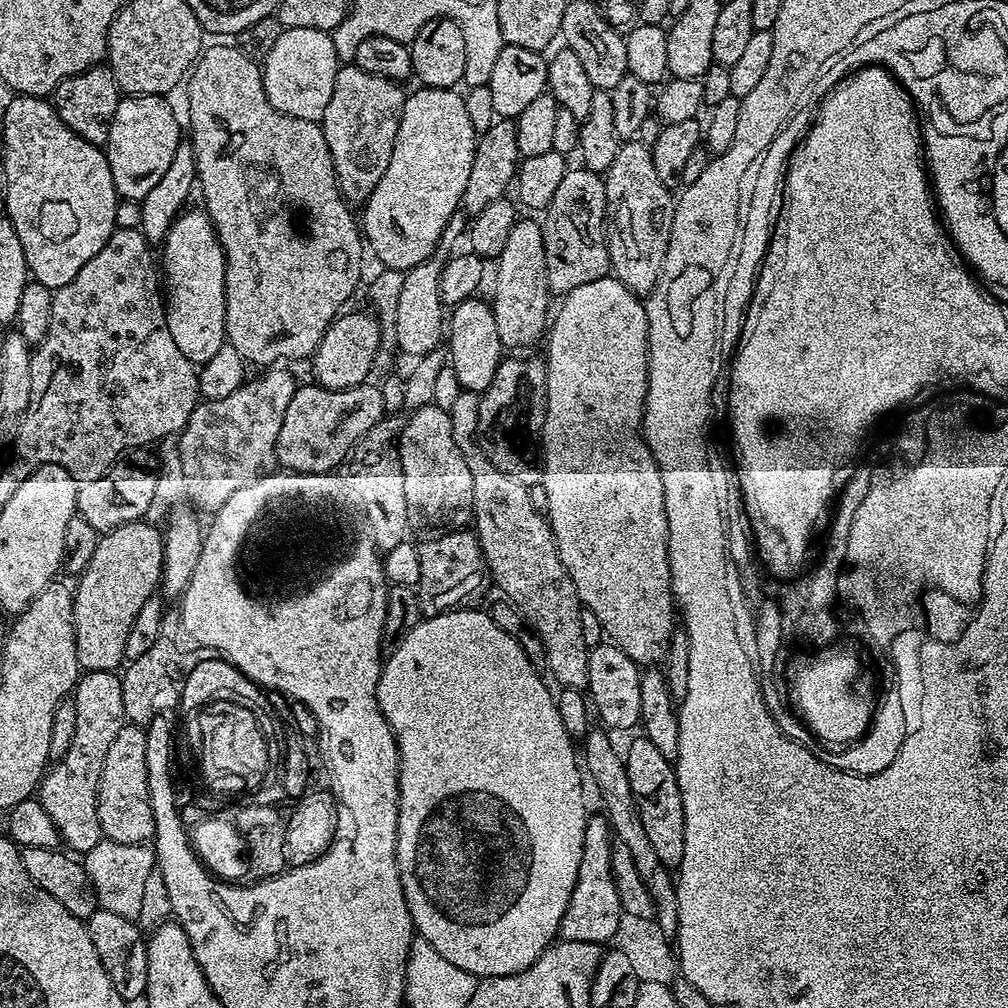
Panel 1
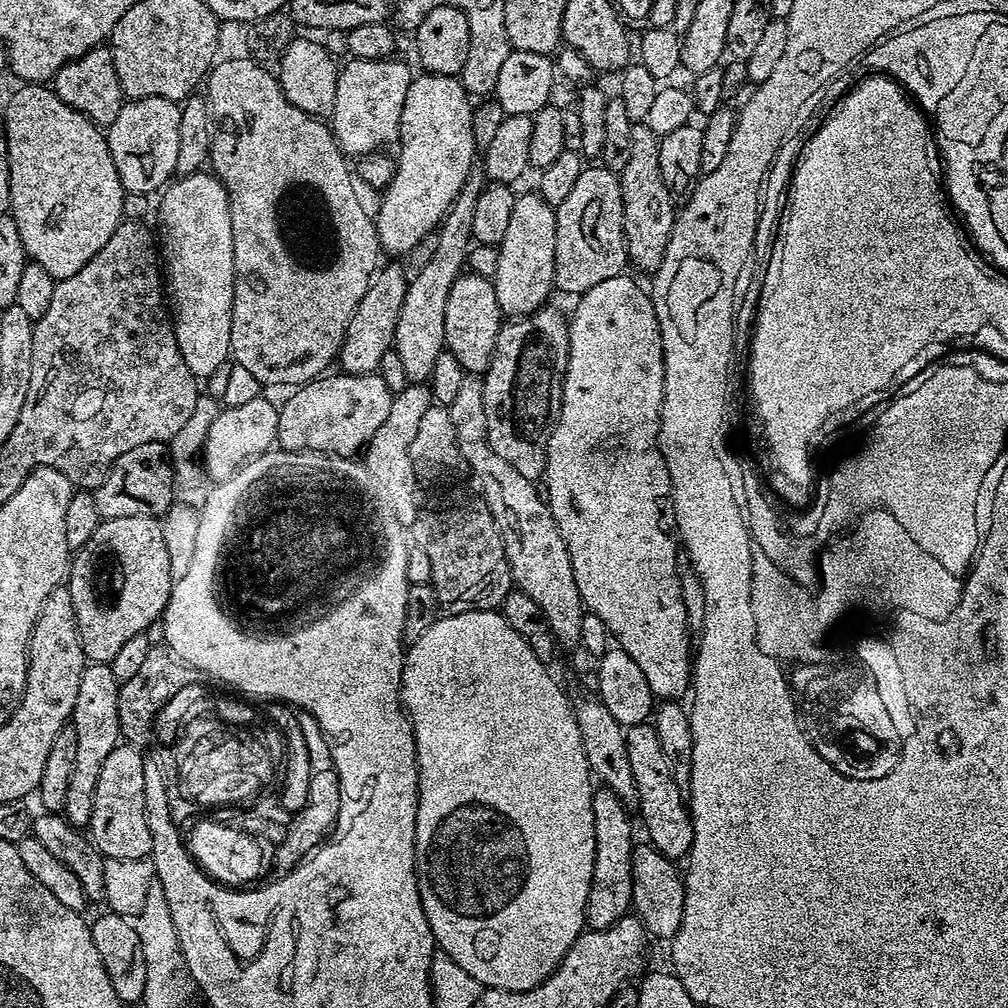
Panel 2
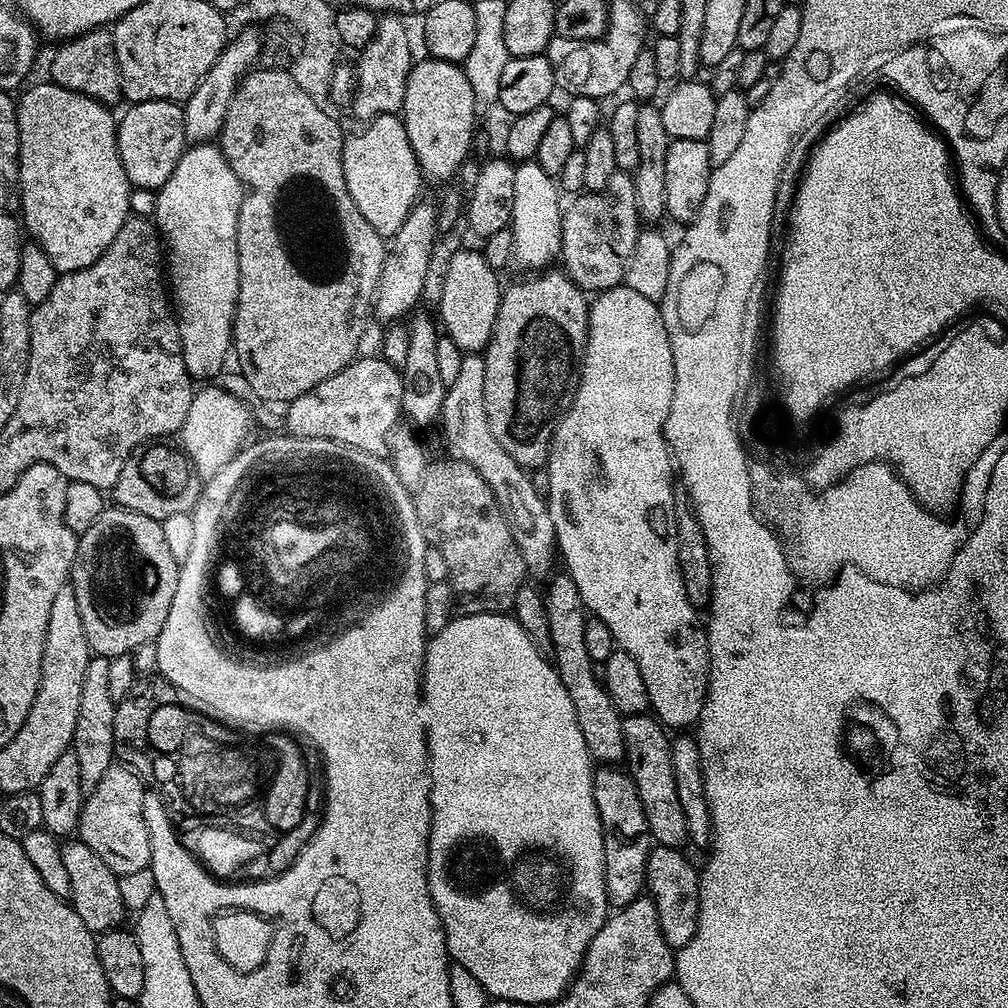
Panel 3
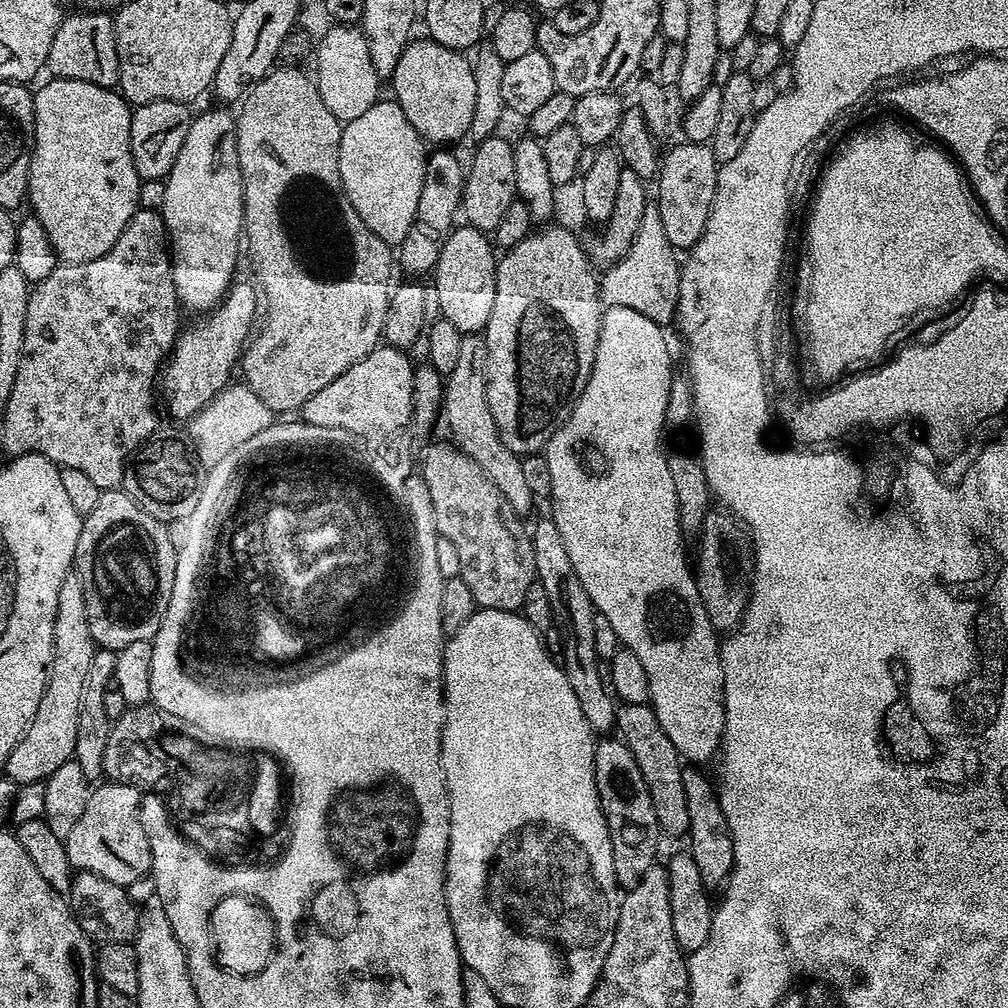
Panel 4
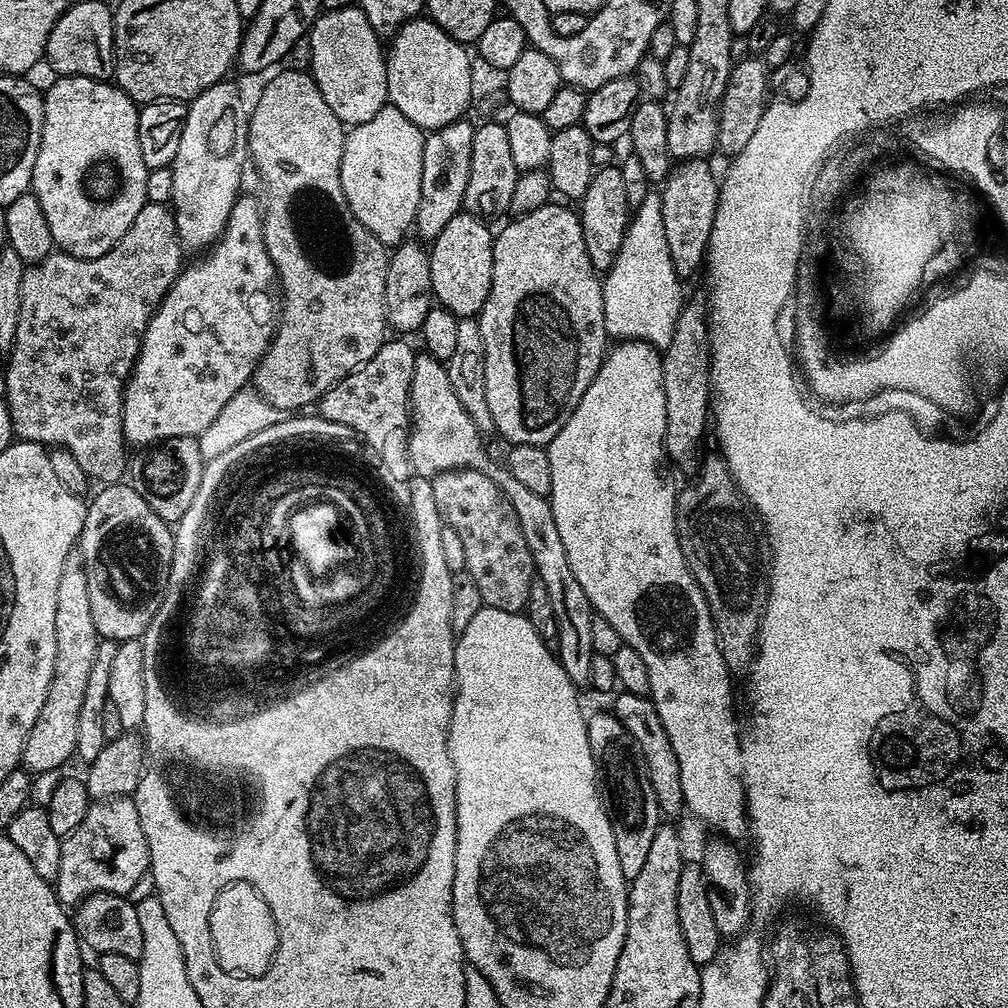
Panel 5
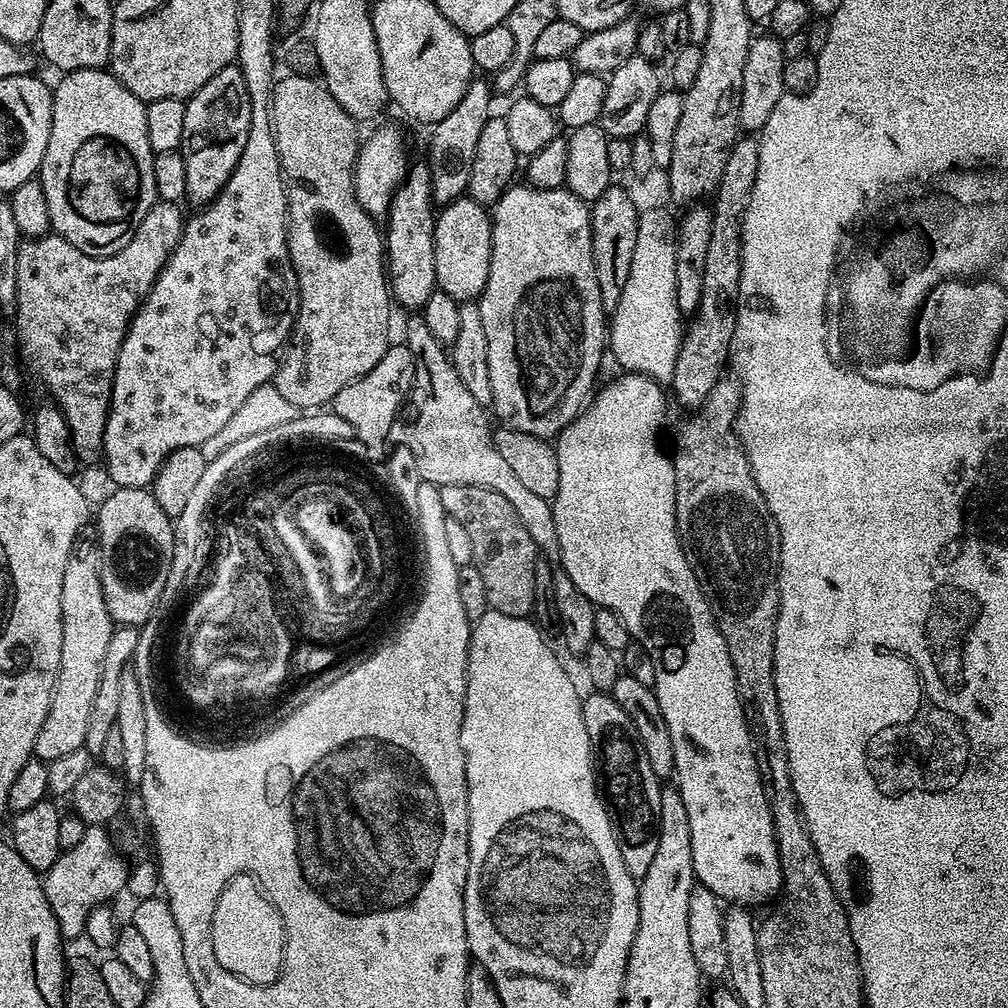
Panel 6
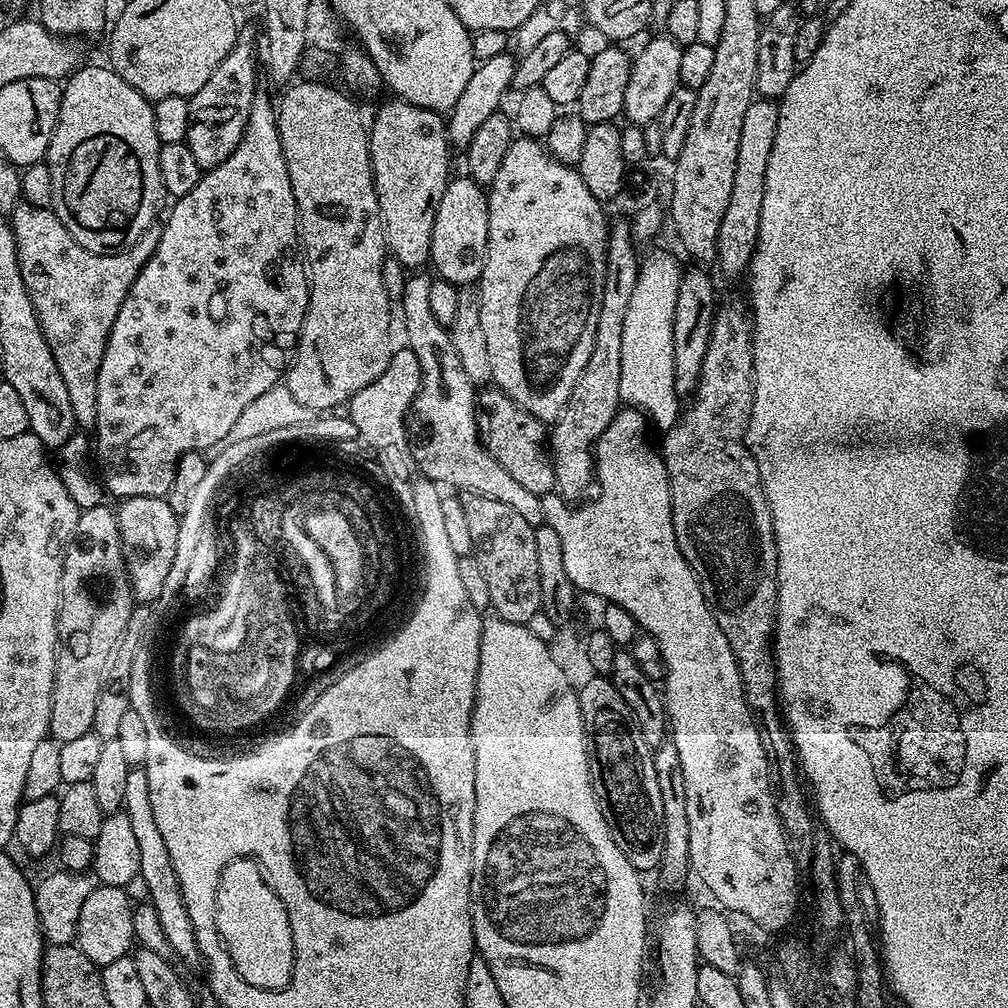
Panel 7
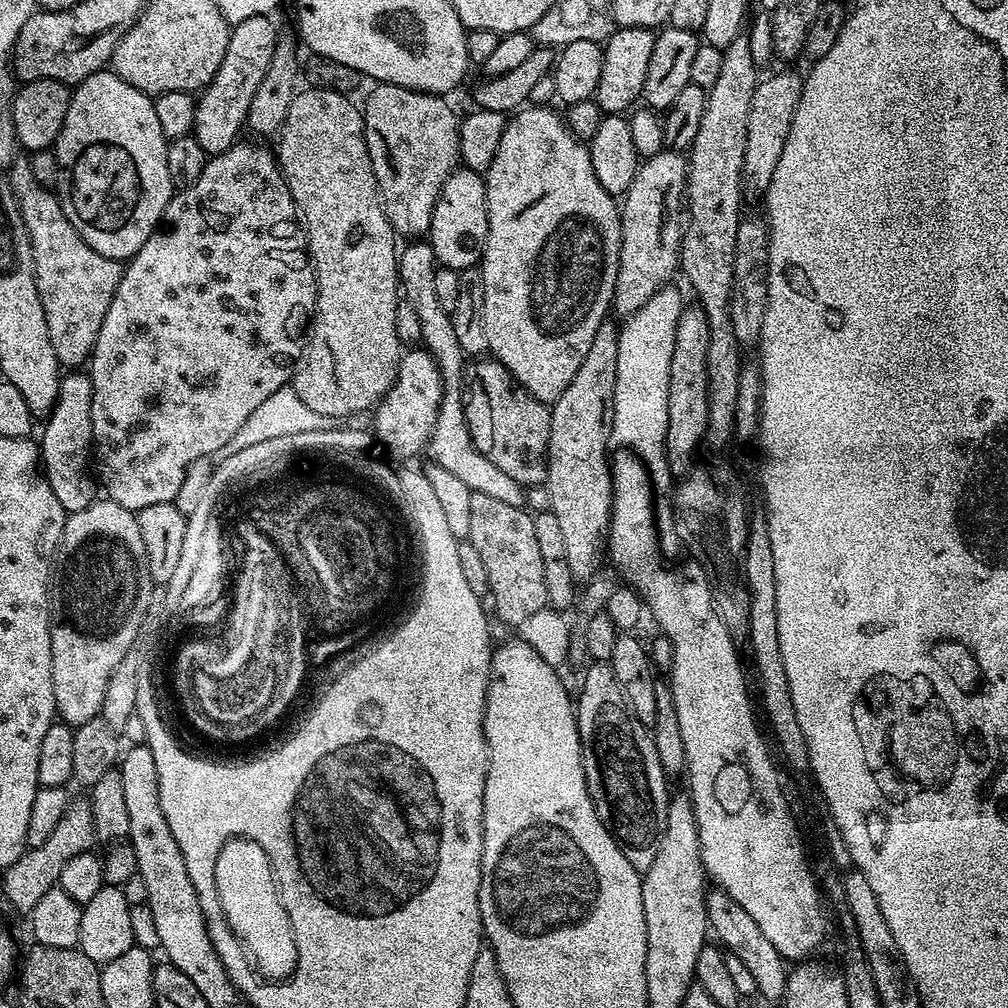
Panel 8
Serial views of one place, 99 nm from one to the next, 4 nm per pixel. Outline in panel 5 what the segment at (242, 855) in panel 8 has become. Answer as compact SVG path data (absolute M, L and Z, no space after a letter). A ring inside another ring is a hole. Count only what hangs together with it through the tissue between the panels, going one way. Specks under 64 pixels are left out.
M228 884L216 895L210 910L210 934L220 968L232 976L263 976L280 947L274 914L254 884Z

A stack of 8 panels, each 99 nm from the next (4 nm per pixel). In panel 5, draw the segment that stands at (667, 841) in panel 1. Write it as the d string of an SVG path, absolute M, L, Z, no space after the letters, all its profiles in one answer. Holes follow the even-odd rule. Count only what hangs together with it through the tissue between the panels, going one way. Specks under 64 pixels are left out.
M619 693L620 697L610 705L611 711L630 730L640 747L644 765L650 778L650 786L654 786L654 798L658 798L658 806L665 817L676 816L685 811L682 794L682 773L678 771L678 758L674 758L674 746L670 746L670 738L666 738L666 726L662 726L662 718L658 718L658 710L648 696Z

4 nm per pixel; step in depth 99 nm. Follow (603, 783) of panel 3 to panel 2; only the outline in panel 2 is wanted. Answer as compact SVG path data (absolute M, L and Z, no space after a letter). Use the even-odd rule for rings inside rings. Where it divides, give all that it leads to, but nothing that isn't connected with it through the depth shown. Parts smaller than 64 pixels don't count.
M606 787L593 791L594 810L594 874L590 882L590 894L586 898L584 919L589 929L608 928L623 916L629 915L632 907L632 820L629 809Z

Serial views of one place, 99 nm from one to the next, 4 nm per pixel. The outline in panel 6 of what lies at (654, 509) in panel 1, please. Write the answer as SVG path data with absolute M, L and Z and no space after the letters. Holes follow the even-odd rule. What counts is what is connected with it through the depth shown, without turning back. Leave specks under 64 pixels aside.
M625 371L617 380L612 380L600 393L591 397L590 403L580 415L565 426L559 436L555 437L554 447L558 458L558 494L550 502L554 514L554 526L558 534L559 567L568 575L570 582L586 594L586 598L596 608L614 610L622 623L626 625L629 637L643 648L654 666L654 682L652 688L658 698L658 706L662 710L662 718L666 718L666 730L670 730L670 742L674 746L675 787L682 794L682 803L686 805L686 818L690 818L690 850L694 858L694 874L703 887L719 896L721 901L732 906L753 906L775 901L782 891L784 871L780 869L780 851L776 845L776 831L772 821L772 811L768 805L768 796L764 793L760 767L756 765L756 751L752 745L752 735L742 710L742 702L738 698L734 666L730 662L730 650L726 650L726 642L718 630L716 620L708 605L708 599L702 594L700 583L696 580L690 562L686 562L686 554L680 545L680 535L676 529L676 483L674 482L674 466L671 455L660 449L660 427L664 424L664 392L665 389L649 376L642 373Z

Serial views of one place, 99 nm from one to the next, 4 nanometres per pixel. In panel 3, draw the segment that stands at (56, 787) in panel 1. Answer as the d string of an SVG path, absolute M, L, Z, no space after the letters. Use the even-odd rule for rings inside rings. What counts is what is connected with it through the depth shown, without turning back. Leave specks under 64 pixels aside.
M93 655L86 666L86 678L82 682L82 703L78 706L78 722L74 726L70 751L78 754L78 770L82 774L82 790L90 793L98 786L102 774L114 762L116 743L114 742L114 714L117 701L110 698L109 657Z

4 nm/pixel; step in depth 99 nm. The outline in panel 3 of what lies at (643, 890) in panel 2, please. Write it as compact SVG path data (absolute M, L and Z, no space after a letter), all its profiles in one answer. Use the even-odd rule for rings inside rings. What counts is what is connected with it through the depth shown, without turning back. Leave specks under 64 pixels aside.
M656 844L648 852L646 874L644 875L647 895L658 910L658 926L662 930L662 938L666 938L666 942L673 950L679 950L682 946L686 946L686 942L690 942L690 938L694 938L694 934L698 930L698 914L700 913L700 872L697 865L695 868L682 853L680 848Z

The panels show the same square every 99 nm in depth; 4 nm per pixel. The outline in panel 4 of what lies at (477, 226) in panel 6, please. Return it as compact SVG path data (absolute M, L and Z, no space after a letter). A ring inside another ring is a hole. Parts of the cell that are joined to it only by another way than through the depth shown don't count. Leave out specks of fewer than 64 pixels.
M467 226L453 227L452 233L446 238L446 246L442 246L438 254L434 269L434 304L440 307L439 315L446 322L458 326L460 332L480 334L490 322L490 310L494 310L497 263L493 241L485 233Z

